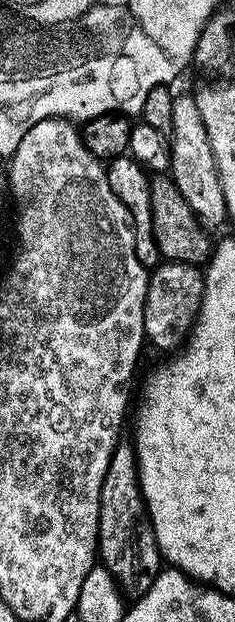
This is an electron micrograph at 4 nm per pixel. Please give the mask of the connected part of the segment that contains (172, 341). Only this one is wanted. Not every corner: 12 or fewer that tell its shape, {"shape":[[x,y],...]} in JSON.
{"shape":[[169,260],[148,277],[144,339],[163,354],[187,341],[205,273]]}

